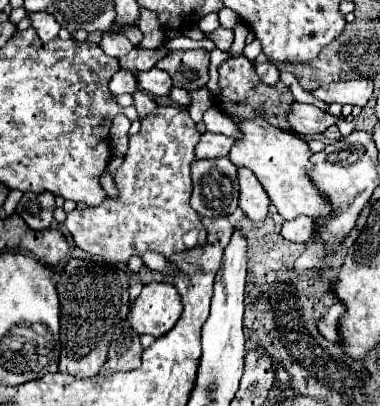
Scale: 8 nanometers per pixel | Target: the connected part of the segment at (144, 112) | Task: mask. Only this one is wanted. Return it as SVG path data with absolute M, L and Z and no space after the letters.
M135 91L133 93L133 105L135 105L135 109L137 109L137 113L141 117L147 117L157 107L155 101L147 93L143 93L143 91Z

